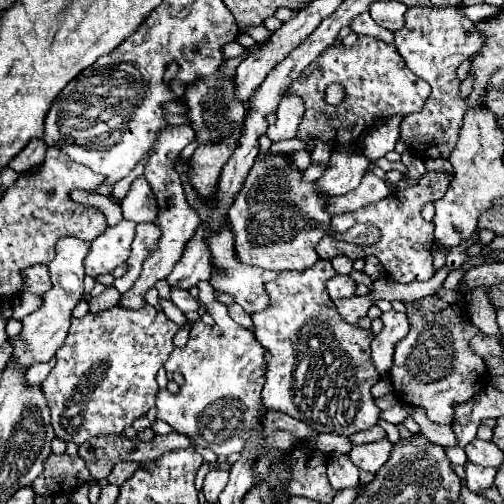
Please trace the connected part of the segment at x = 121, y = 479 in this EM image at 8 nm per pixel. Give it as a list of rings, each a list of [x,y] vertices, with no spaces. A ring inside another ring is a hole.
[[[120,462],[120,464],[116,464],[114,470],[108,476],[108,484],[122,486],[136,472],[136,468],[138,468],[138,464],[134,464],[134,462]]]

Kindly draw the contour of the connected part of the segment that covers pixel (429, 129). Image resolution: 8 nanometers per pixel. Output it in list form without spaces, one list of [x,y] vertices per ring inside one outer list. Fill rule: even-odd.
[[[426,6],[408,8],[404,16],[404,28],[394,32],[394,42],[400,56],[406,60],[406,66],[416,76],[426,80],[432,88],[432,94],[426,100],[426,108],[402,120],[400,140],[406,142],[410,150],[414,150],[422,160],[448,160],[450,152],[458,142],[462,120],[468,110],[468,100],[460,96],[460,80],[456,71],[463,60],[480,50],[484,43],[483,35],[458,6]]]

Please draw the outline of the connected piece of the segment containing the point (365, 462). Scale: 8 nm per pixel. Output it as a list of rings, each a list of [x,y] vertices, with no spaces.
[[[384,438],[384,440],[372,442],[372,444],[354,446],[354,448],[350,450],[350,460],[352,460],[360,470],[366,470],[366,472],[376,474],[376,472],[386,464],[386,460],[390,458],[390,450],[392,450],[392,444]]]

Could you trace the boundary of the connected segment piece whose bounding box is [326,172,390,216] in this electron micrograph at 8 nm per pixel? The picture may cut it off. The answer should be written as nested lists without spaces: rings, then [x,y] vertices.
[[[368,172],[368,174],[364,174],[362,184],[356,190],[352,190],[348,194],[342,194],[342,196],[330,198],[328,204],[326,204],[326,212],[332,214],[332,216],[352,212],[352,210],[362,208],[370,202],[378,202],[378,200],[386,198],[388,194],[390,194],[390,190],[388,190],[386,182],[380,180],[376,174]]]

